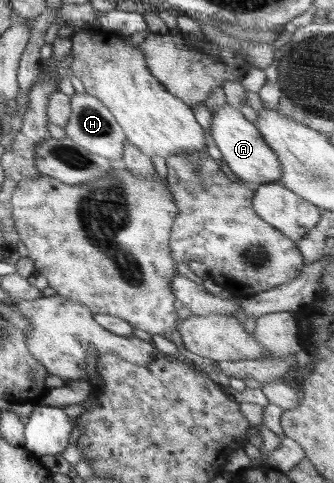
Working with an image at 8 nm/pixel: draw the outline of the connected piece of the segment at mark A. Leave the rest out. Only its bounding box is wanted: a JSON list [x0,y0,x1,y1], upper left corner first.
[209,103,282,186]

